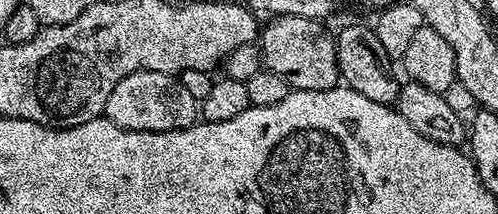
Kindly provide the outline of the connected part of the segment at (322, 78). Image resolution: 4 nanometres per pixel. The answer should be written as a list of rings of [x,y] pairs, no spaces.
[[[276,16],[265,21],[260,32],[260,60],[269,71],[280,74],[291,89],[299,92],[328,90],[339,87],[338,63],[334,49],[335,37],[326,33],[320,20],[299,16]]]

